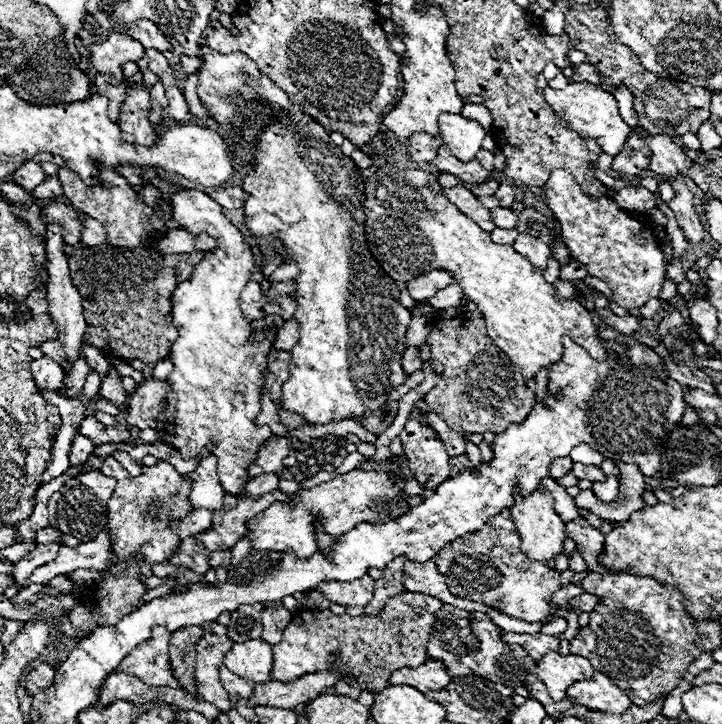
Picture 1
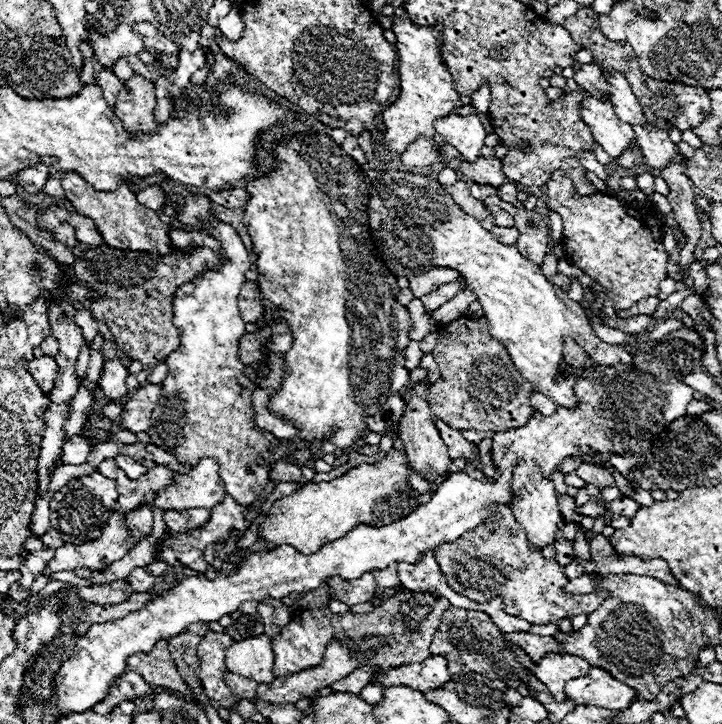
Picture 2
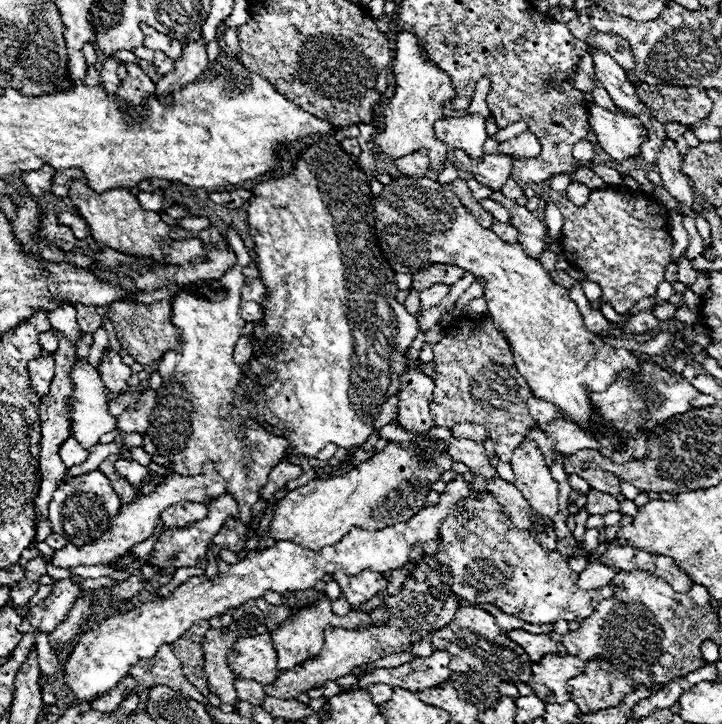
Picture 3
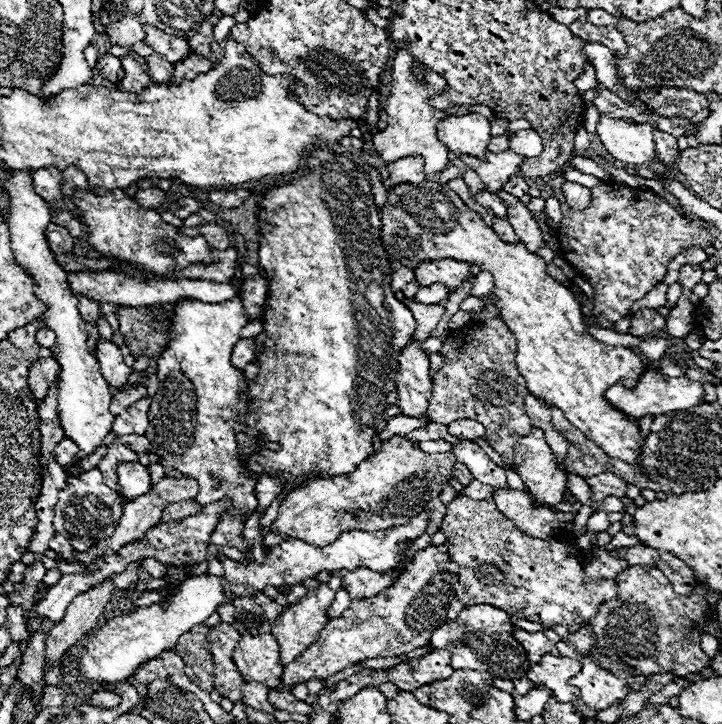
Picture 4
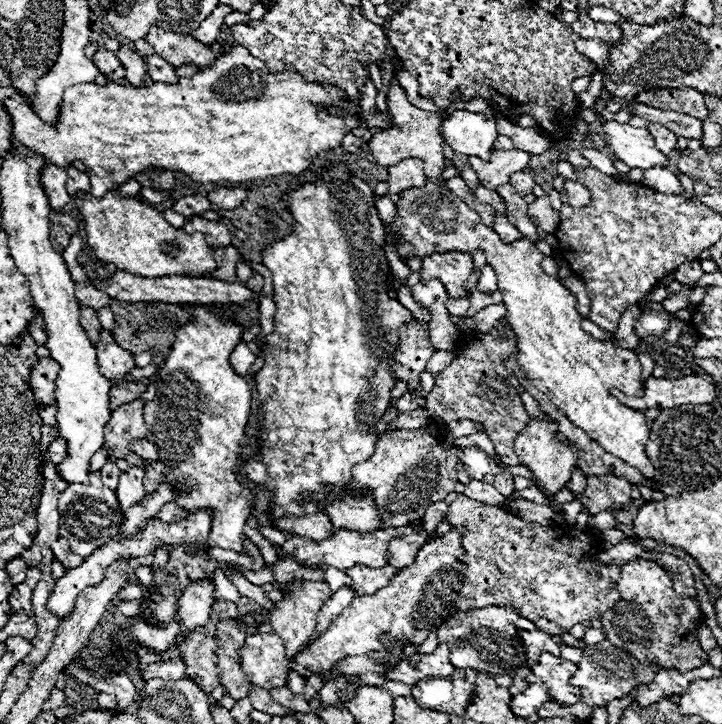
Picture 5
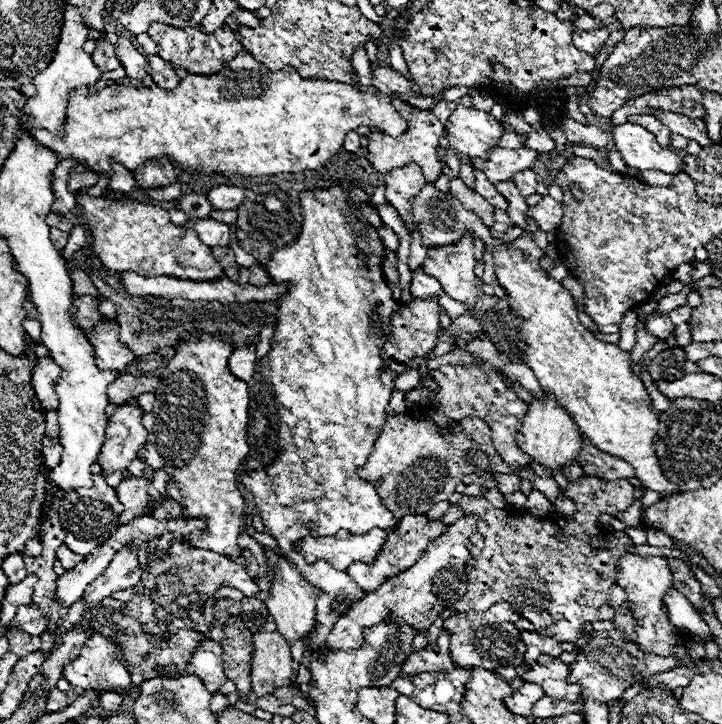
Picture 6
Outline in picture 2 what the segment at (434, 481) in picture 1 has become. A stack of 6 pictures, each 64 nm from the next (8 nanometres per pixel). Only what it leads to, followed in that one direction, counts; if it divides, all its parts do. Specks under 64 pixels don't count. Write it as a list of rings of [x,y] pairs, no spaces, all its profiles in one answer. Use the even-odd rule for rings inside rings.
[[[422,380],[422,382],[416,382],[412,386],[412,390],[408,390],[402,400],[406,404],[404,408],[404,414],[400,416],[400,438],[404,442],[404,452],[408,454],[408,460],[412,462],[414,470],[418,472],[420,478],[424,480],[430,480],[430,482],[436,482],[438,476],[446,474],[448,472],[448,464],[450,464],[450,458],[448,458],[448,450],[440,438],[440,432],[436,430],[436,424],[432,420],[432,414],[430,414],[430,408],[428,408],[428,402],[426,402],[426,396],[428,396],[428,382]]]

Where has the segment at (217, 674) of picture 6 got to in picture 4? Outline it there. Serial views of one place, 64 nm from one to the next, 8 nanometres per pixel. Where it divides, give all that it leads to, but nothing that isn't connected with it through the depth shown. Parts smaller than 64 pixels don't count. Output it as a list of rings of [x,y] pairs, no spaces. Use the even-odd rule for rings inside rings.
[[[204,624],[192,626],[190,632],[180,636],[174,652],[184,660],[188,678],[202,690],[214,690],[214,672],[212,672],[212,654],[208,646],[208,628]]]

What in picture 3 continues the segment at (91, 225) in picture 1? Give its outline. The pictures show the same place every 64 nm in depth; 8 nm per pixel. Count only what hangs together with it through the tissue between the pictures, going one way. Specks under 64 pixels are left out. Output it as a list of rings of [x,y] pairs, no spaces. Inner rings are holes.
[[[62,212],[62,214],[58,214],[58,220],[60,220],[64,226],[68,226],[78,240],[90,236],[90,228],[88,228],[88,224],[84,222],[84,218],[80,218],[80,216],[76,216],[76,214],[70,214],[70,212]]]

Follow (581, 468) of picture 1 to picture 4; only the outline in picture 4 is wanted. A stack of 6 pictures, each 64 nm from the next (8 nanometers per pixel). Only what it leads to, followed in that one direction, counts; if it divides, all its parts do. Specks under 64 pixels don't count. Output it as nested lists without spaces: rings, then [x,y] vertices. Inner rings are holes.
[[[599,474],[588,477],[590,486],[590,508],[598,508],[606,496],[626,498],[626,482],[614,474]]]

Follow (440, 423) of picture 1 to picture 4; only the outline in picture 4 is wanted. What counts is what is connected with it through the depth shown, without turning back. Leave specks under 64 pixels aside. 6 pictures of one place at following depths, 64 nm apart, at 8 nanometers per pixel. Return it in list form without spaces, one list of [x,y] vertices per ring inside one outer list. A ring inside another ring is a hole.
[[[474,442],[454,444],[452,454],[456,456],[458,462],[462,462],[470,470],[470,474],[476,480],[480,480],[484,484],[490,484],[494,488],[508,488],[504,468],[496,466],[478,444],[474,444]]]

